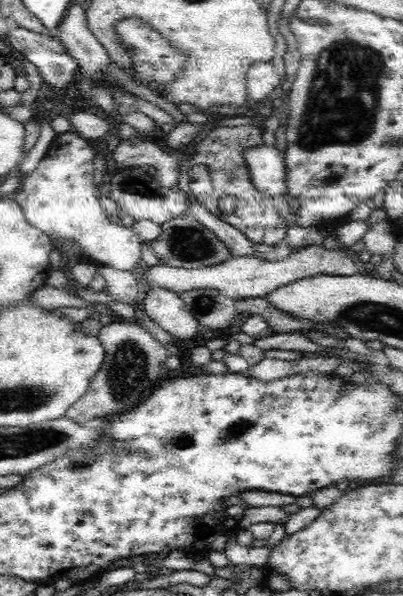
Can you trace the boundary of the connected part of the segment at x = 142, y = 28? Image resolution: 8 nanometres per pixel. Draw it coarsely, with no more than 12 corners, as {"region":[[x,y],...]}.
{"region":[[141,18],[114,25],[134,73],[165,85],[183,71],[177,52]]}

